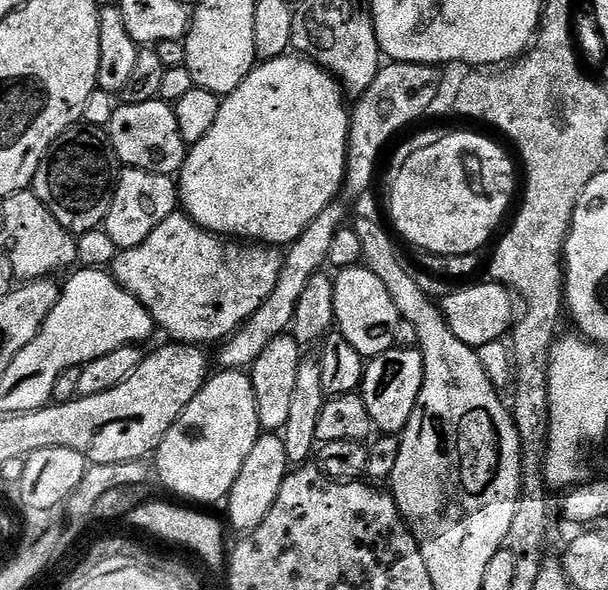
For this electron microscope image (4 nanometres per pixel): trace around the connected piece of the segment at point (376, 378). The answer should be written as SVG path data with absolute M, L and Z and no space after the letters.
M393 346L391 351L367 360L358 392L366 405L366 413L372 418L373 428L377 432L394 436L399 436L410 421L410 413L414 413L414 405L418 401L424 380L422 353L415 346L400 346Z

